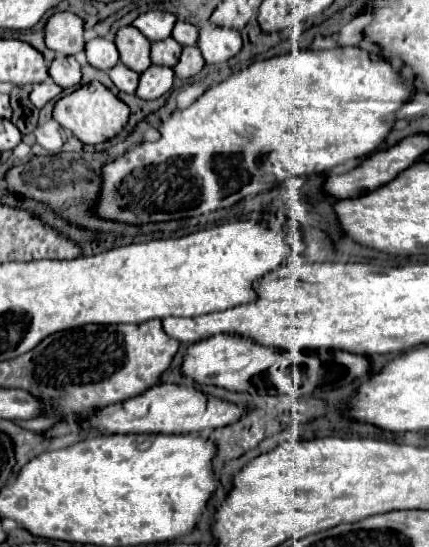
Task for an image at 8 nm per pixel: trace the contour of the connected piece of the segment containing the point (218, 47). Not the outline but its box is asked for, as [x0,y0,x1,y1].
[199,24,243,64]

